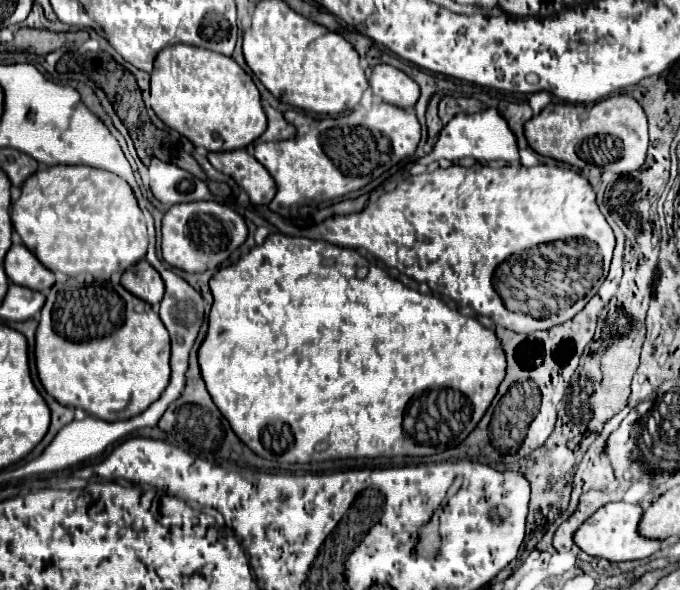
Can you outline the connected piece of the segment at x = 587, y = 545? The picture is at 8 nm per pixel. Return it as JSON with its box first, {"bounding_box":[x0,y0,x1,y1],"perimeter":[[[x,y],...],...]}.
{"bounding_box":[574,502,660,562],"perimeter":[[[612,502],[596,510],[576,532],[574,532],[574,544],[582,548],[592,558],[604,558],[608,562],[628,562],[628,560],[642,560],[652,556],[660,542],[656,540],[644,540],[636,528],[640,524],[642,510],[638,504],[626,504],[626,502]]]}

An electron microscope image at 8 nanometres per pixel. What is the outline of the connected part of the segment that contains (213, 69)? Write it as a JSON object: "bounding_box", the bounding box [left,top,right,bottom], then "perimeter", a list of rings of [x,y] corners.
{"bounding_box":[150,44,266,152],"perimeter":[[[188,44],[168,46],[154,60],[150,90],[150,106],[158,114],[158,118],[170,128],[178,130],[182,136],[186,136],[196,148],[204,146],[208,152],[246,148],[266,130],[266,114],[262,110],[256,84],[252,82],[250,74],[246,74],[232,58],[226,58],[224,54],[216,54],[212,50]]]}

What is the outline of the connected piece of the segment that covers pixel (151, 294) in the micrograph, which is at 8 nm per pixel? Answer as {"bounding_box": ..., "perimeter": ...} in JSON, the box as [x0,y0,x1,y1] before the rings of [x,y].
{"bounding_box":[120,260,164,306],"perimeter":[[[140,260],[132,268],[128,268],[122,274],[120,284],[128,292],[138,296],[140,300],[146,300],[152,306],[160,302],[160,296],[164,296],[164,282],[160,280],[160,274],[146,260]]]}

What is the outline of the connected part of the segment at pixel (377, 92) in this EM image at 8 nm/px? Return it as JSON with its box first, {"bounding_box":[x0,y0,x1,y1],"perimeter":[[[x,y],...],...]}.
{"bounding_box":[368,64,420,108],"perimeter":[[[386,64],[374,66],[368,82],[374,96],[382,98],[388,104],[396,104],[400,108],[412,108],[420,98],[418,84],[394,66]]]}

